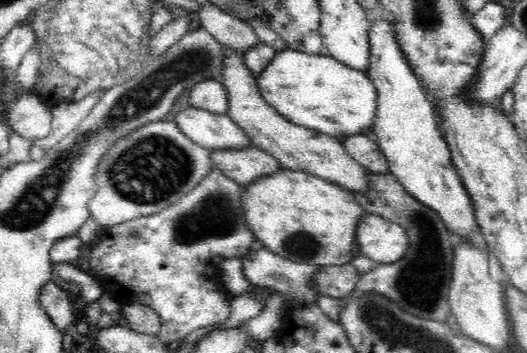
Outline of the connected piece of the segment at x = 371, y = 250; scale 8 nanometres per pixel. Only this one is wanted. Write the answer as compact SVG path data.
M365 213L359 219L355 233L359 254L382 265L399 261L410 246L407 232L403 227L381 215Z

